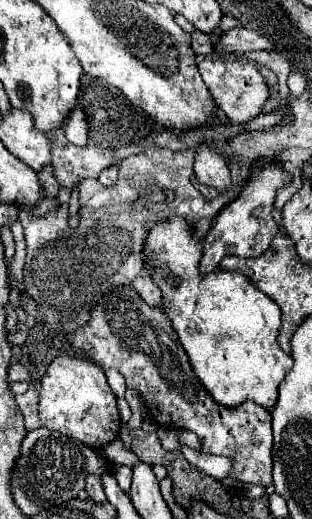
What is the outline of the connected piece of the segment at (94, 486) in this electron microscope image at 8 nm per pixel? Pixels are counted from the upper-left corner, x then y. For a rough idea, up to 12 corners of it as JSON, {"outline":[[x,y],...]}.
{"outline":[[87,475],[85,491],[93,501],[103,503],[99,475]]}

